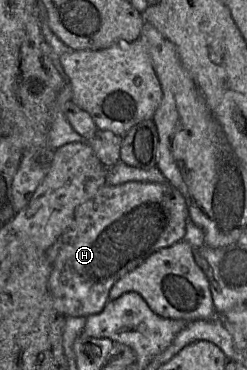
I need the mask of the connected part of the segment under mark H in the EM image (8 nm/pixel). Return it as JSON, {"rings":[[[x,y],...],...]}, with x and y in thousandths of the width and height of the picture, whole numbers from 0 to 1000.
{"rings":[[[526,489],[486,500],[429,495],[372,535],[304,565],[271,619],[186,681],[206,714],[194,776],[227,835],[263,857],[352,857],[409,843],[441,814],[445,781],[490,749],[619,684],[745,649],[761,584],[745,530],[684,492]]]}

